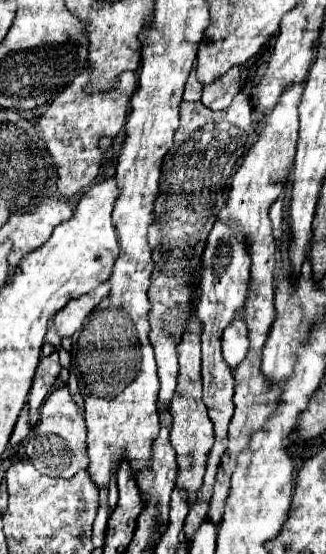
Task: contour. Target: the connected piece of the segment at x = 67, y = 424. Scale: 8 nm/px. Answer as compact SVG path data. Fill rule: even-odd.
M62 387L54 391L46 403L40 409L40 419L38 425L32 429L24 441L26 453L30 461L40 469L40 473L50 475L50 477L62 477L70 479L78 471L88 469L88 453L86 453L86 421L80 409L72 401L72 393L68 387Z

